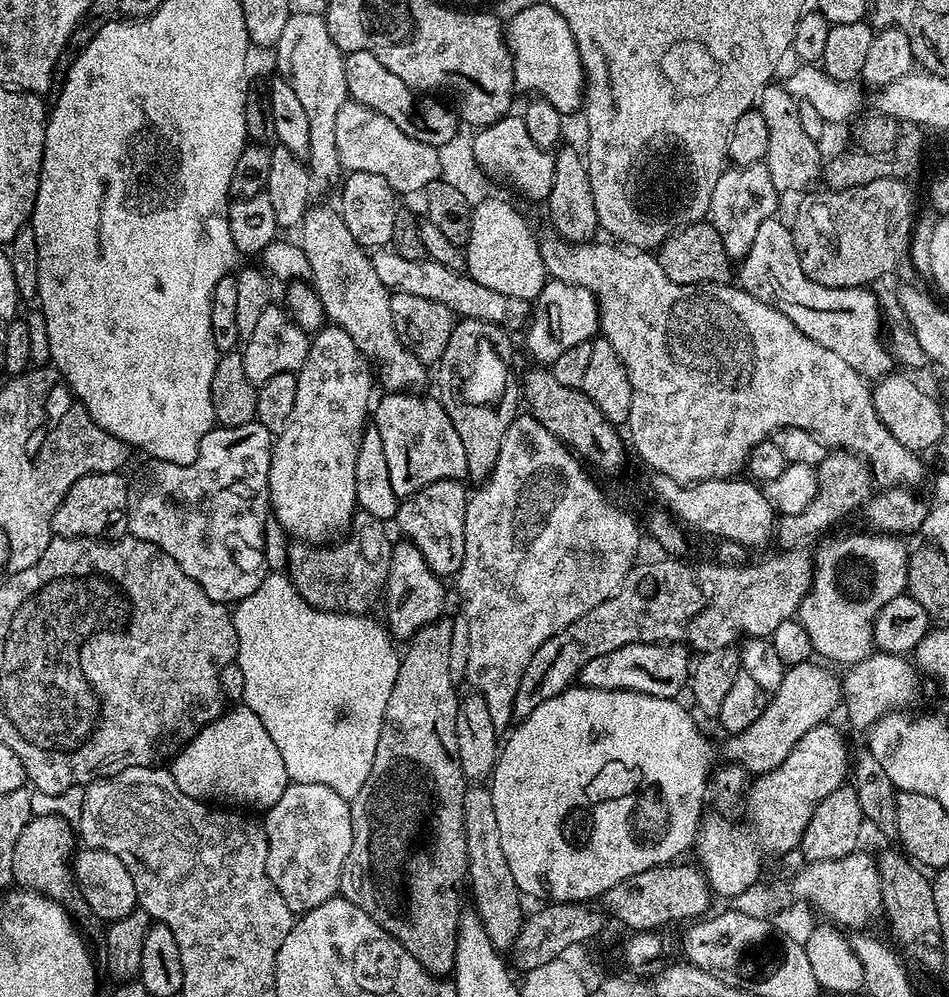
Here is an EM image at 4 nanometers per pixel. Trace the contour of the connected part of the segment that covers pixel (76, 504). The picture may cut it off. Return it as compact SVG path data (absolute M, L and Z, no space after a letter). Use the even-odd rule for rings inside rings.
M95 472L78 478L54 510L52 531L56 536L120 538L128 532L128 485L120 472Z

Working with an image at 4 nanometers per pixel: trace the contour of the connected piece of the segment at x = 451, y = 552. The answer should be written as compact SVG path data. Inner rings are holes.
M459 480L430 482L430 486L401 499L400 509L396 511L395 523L400 524L404 531L401 532L403 539L411 540L418 550L422 550L422 558L426 558L430 570L441 578L455 577L466 554L466 506L469 493L464 492L464 486Z

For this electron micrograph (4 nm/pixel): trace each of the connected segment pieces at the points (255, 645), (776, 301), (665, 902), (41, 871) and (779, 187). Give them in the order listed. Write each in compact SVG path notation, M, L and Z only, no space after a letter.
M273 571L232 612L236 631L235 663L240 665L242 678L246 678L243 703L258 714L258 722L266 726L266 734L278 746L289 781L330 786L330 790L342 794L349 802L362 790L366 774L370 774L386 702L390 702L390 690L394 690L401 658L387 627L383 623L375 624L370 617L318 610L298 594L284 572Z
M773 218L762 222L758 226L758 234L754 237L754 246L750 246L748 253L738 264L738 284L744 291L754 298L773 304L782 314L788 312L848 312L848 326L840 330L830 330L824 334L812 334L812 340L818 342L826 350L834 350L838 358L850 362L850 366L855 372L860 373L865 378L881 378L893 371L894 361L892 353L888 351L885 341L882 339L882 304L876 301L876 296L872 293L871 287L863 288L827 288L810 278L802 270L802 262L798 258L798 250L792 245L792 229L787 223L783 224L780 218Z
M673 862L670 864L660 864L650 870L642 870L642 874L630 874L630 878L622 878L618 886L610 886L602 897L602 908L609 917L612 916L620 924L632 928L636 932L646 932L649 930L663 929L663 924L676 924L679 920L692 922L703 917L709 911L708 903L714 900L714 893L708 886L708 879L695 863L684 864L685 862Z
M33 815L22 834L18 834L18 842L14 842L12 879L19 887L27 888L30 892L41 892L43 896L48 896L62 905L82 929L85 937L99 937L102 932L101 925L96 915L88 908L88 903L80 897L80 891L76 889L76 881L72 875L70 861L77 844L78 836L71 823L56 815Z
M780 82L767 84L760 92L758 111L766 118L766 130L770 130L770 146L766 150L766 163L770 170L770 178L774 182L777 193L800 192L811 186L822 176L822 160L820 164L820 144L802 130L802 121L798 118L800 100L787 91Z

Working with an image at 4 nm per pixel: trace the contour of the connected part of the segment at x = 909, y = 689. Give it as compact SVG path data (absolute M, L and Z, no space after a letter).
M876 650L862 662L851 665L845 672L848 673L843 673L842 676L842 712L848 715L849 722L858 728L856 730L871 729L872 725L879 722L883 716L887 716L889 712L908 710L920 692L921 673L915 663L904 656L891 656L888 652Z

